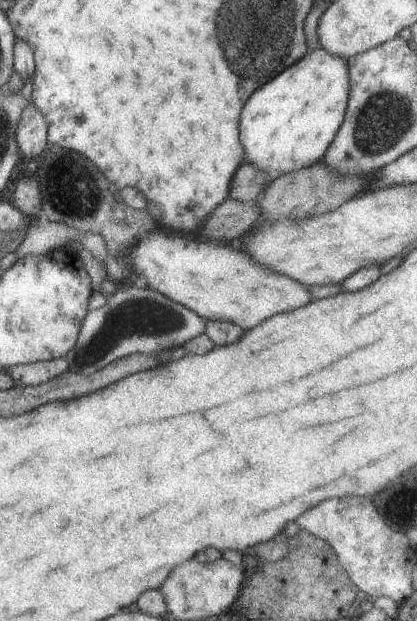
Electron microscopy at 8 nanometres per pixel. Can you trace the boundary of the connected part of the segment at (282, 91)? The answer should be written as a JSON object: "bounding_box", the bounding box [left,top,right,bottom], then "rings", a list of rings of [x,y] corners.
{"bounding_box":[238,48,348,179],"rings":[[[322,48],[306,52],[302,59],[294,61],[255,89],[240,109],[238,139],[244,151],[243,161],[272,179],[320,162],[342,125],[348,91],[345,60]]]}

